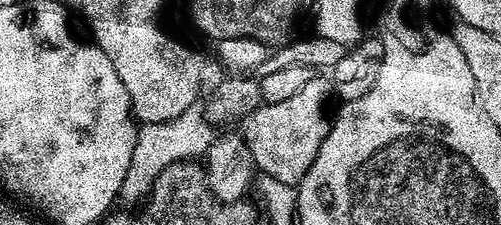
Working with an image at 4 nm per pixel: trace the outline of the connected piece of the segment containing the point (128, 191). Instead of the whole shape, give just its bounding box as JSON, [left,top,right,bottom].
[119,107,214,201]

